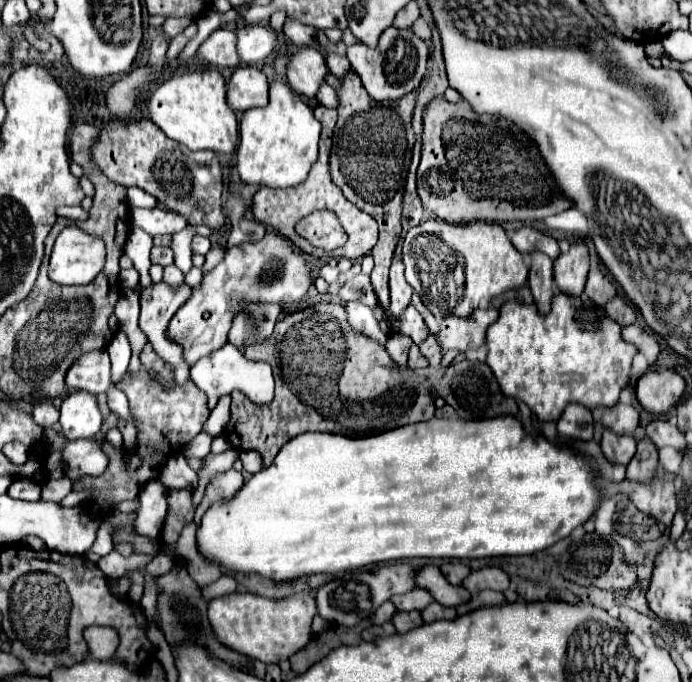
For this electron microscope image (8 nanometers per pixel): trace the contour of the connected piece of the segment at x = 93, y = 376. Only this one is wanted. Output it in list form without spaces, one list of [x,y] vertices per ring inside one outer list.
[[[105,350],[81,354],[67,370],[65,382],[73,390],[89,390],[91,394],[107,392],[113,386],[109,354]]]

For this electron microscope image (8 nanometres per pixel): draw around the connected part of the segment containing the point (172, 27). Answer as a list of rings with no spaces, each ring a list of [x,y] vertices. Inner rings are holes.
[[[167,18],[163,24],[163,32],[169,38],[175,38],[177,34],[181,34],[189,24],[193,24],[193,18]]]

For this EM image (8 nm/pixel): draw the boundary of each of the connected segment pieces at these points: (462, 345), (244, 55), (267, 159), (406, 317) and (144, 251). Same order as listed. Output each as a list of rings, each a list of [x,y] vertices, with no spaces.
[[[495,308],[475,310],[469,318],[445,316],[439,322],[435,340],[445,350],[457,348],[457,350],[465,352],[469,348],[477,348],[485,342],[485,330],[489,324],[493,324],[497,320],[497,316],[499,316],[499,312]]]
[[[245,26],[237,30],[237,52],[241,54],[241,64],[255,66],[261,64],[269,54],[277,54],[281,48],[281,36],[269,26]]]
[[[279,54],[275,60],[277,80],[269,90],[269,104],[263,108],[251,108],[239,122],[239,146],[237,146],[237,172],[245,184],[287,188],[303,182],[311,164],[317,160],[317,142],[321,124],[309,108],[285,82],[287,56]]]
[[[409,304],[405,308],[405,312],[399,316],[399,330],[401,330],[401,334],[411,336],[415,344],[421,344],[427,338],[427,334],[429,334],[421,314],[415,310],[413,304]]]
[[[131,226],[129,228],[129,236],[125,242],[125,254],[133,260],[135,270],[141,274],[141,286],[149,284],[149,252],[153,248],[153,238],[149,238],[149,234],[145,230],[141,230],[139,226]]]

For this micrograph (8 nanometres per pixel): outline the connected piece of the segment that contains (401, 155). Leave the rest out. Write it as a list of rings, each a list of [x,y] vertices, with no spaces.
[[[351,70],[341,78],[341,86],[335,90],[339,98],[339,120],[333,132],[333,148],[329,156],[331,180],[341,188],[343,196],[359,206],[363,212],[373,216],[379,224],[379,242],[371,250],[375,258],[375,268],[371,272],[371,282],[377,294],[379,304],[385,308],[387,316],[393,324],[393,334],[397,332],[397,320],[389,314],[389,266],[395,246],[401,234],[401,210],[403,210],[403,194],[407,184],[407,166],[405,156],[413,154],[415,132],[413,132],[413,110],[417,90],[409,92],[405,98],[397,102],[373,102],[367,90],[361,84],[361,78]]]

